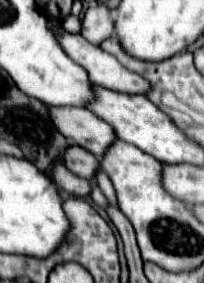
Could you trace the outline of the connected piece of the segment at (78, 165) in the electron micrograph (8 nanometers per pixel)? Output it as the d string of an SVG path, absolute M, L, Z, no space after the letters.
M70 146L68 152L64 154L64 162L70 172L74 172L80 178L88 178L88 180L94 178L96 172L100 170L100 160L80 146Z

